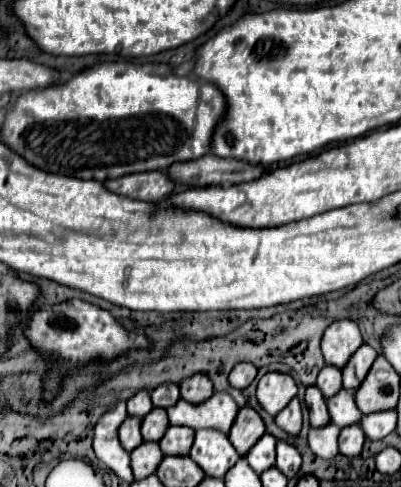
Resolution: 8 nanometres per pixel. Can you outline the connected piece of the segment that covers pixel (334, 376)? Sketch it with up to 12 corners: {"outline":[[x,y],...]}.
{"outline":[[323,367],[317,387],[325,399],[341,391],[341,371]]}

